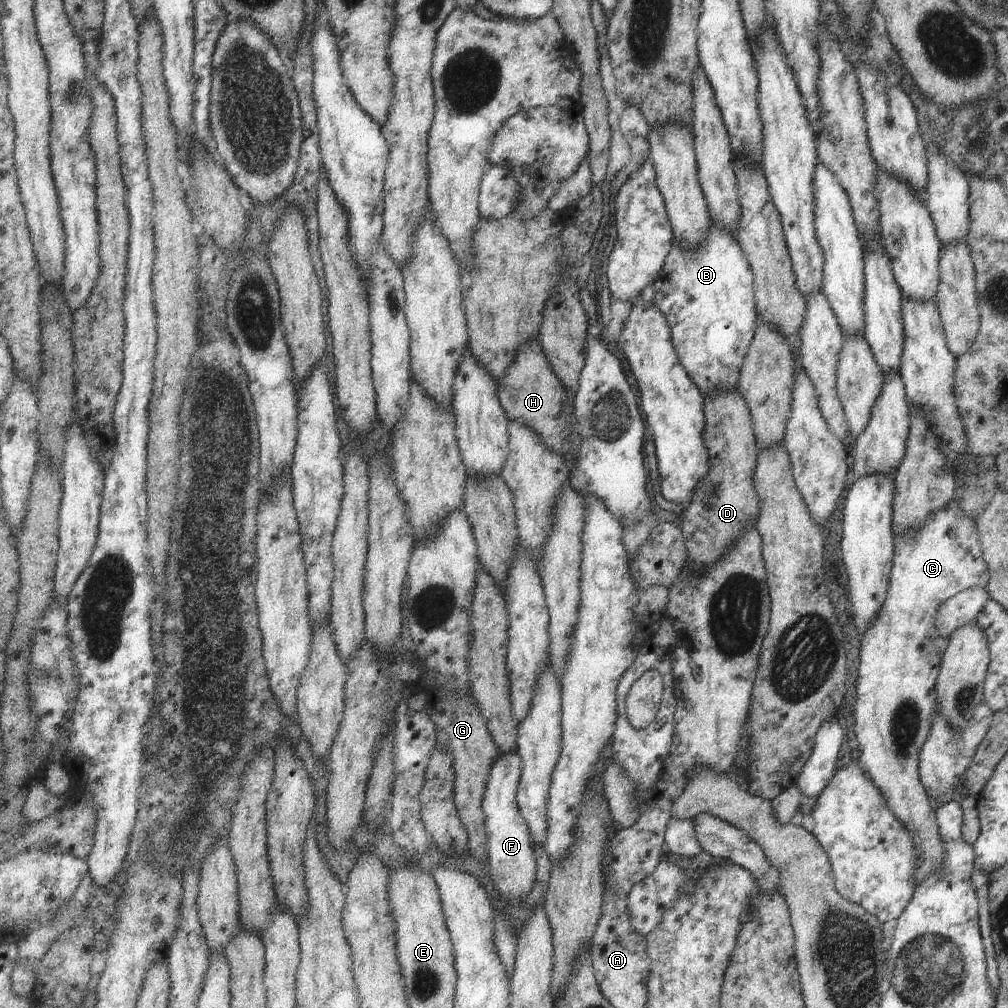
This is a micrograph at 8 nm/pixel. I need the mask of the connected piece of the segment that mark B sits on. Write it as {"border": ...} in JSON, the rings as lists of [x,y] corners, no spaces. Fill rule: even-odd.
{"border":[[[711,222],[705,242],[693,257],[685,255],[674,244],[666,258],[663,274],[654,282],[653,289],[656,305],[668,318],[681,364],[688,371],[689,378],[701,389],[701,394],[709,395],[714,391],[735,390],[756,328],[756,312],[751,267],[733,236]]]}

